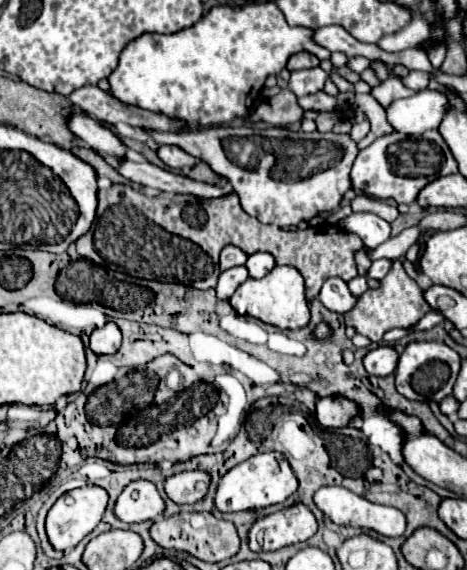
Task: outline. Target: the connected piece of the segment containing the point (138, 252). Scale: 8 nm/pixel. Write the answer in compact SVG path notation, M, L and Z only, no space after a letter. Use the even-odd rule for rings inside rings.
M111 185L99 191L97 199L97 219L91 231L77 239L77 253L109 271L117 269L127 271L131 277L211 289L219 277L219 251L231 243L241 247L247 255L267 251L275 257L277 265L295 267L305 279L309 301L319 295L325 279L341 277L343 281L351 281L357 275L353 253L363 247L363 241L355 233L347 233L335 225L317 225L305 231L285 231L263 225L241 209L235 193L217 199L201 199L195 195L145 197L129 185ZM183 209L187 211L187 219L193 219L193 225L183 219Z

